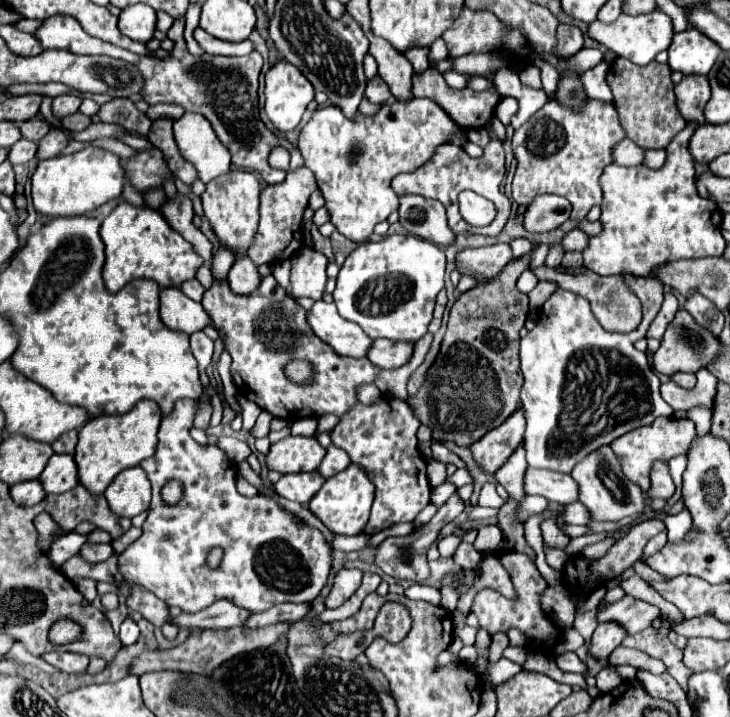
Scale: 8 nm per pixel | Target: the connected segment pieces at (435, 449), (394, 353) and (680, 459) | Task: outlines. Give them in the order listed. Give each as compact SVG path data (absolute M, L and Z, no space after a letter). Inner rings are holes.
M431 444L431 454L429 456L425 456L427 460L439 460L439 462L451 462L451 464L455 464L457 468L463 468L463 462L459 460L459 456L457 454L453 454L451 450L447 450L447 446L445 444Z
M379 338L373 342L373 346L367 352L367 360L375 364L379 370L391 370L403 366L413 352L411 342L391 342L385 338Z
M679 455L671 458L668 461L668 464L670 474L676 485L676 492L669 500L667 500L667 504L662 510L663 514L666 514L667 510L669 510L669 508L671 508L671 506L673 506L682 496L682 474L687 466L687 458L685 455Z

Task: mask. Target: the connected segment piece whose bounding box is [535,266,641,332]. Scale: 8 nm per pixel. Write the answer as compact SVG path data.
M541 266L535 270L535 276L539 280L551 280L557 282L563 290L571 290L583 298L587 298L591 302L593 314L597 316L597 320L601 322L601 326L605 330L611 332L631 332L639 322L641 322L641 302L635 296L635 292L631 292L631 288L627 288L625 284L625 276L599 276L587 268L547 268Z

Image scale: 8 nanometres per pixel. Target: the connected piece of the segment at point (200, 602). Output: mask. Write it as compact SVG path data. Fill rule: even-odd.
M177 400L171 416L165 416L161 422L155 456L141 464L151 480L153 498L143 524L143 536L119 556L119 572L125 582L145 586L167 606L177 606L183 612L199 612L221 598L249 612L263 612L281 602L311 602L325 586L331 570L331 548L323 534L265 496L241 496L235 488L235 466L227 456L217 446L203 448L189 436L195 410L195 400ZM167 480L181 480L185 484L185 496L177 506L167 506L161 500L161 488ZM217 546L223 550L223 558L219 568L213 570L207 564L207 556Z

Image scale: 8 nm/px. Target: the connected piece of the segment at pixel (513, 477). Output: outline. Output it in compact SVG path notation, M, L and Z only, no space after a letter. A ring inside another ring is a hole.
M523 444L511 454L511 458L495 472L495 480L507 490L511 500L521 500L523 494L523 474L525 474L527 462L525 462L525 450Z

